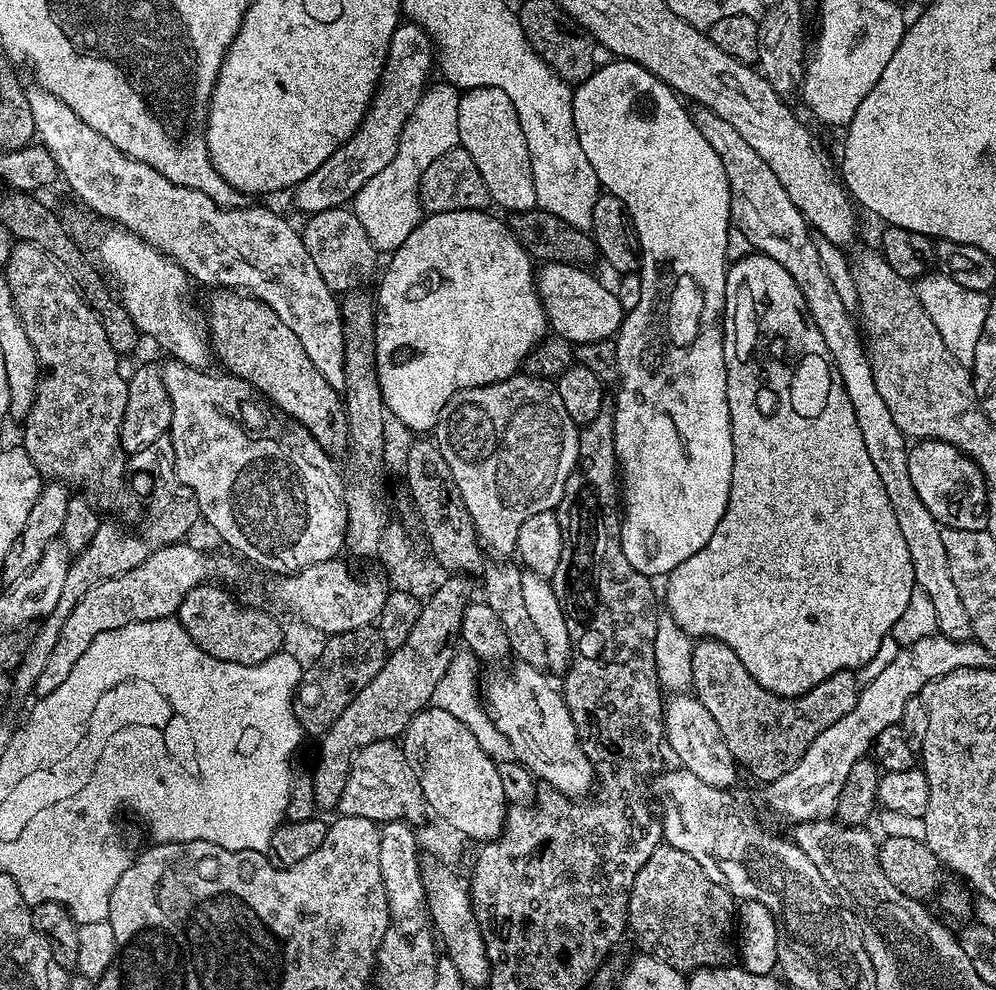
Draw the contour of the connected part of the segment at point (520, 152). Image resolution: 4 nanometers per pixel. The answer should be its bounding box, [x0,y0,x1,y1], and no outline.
[458,89,536,213]

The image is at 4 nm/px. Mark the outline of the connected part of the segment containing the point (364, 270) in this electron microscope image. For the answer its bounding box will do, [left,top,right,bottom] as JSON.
[302,207,378,294]

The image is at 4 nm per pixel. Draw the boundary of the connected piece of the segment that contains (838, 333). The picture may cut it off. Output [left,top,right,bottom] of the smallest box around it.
[694,107,973,640]

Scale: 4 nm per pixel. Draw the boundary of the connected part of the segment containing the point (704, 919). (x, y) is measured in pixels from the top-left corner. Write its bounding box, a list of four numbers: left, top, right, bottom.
[627,842,736,974]

